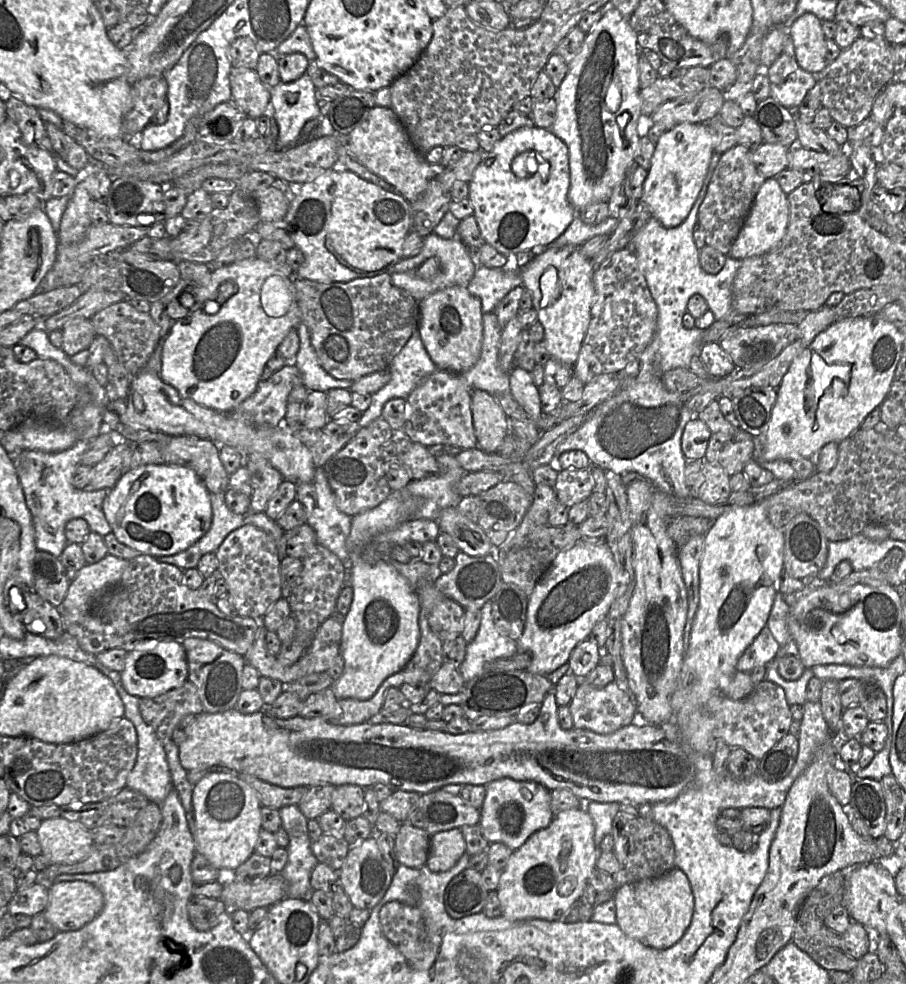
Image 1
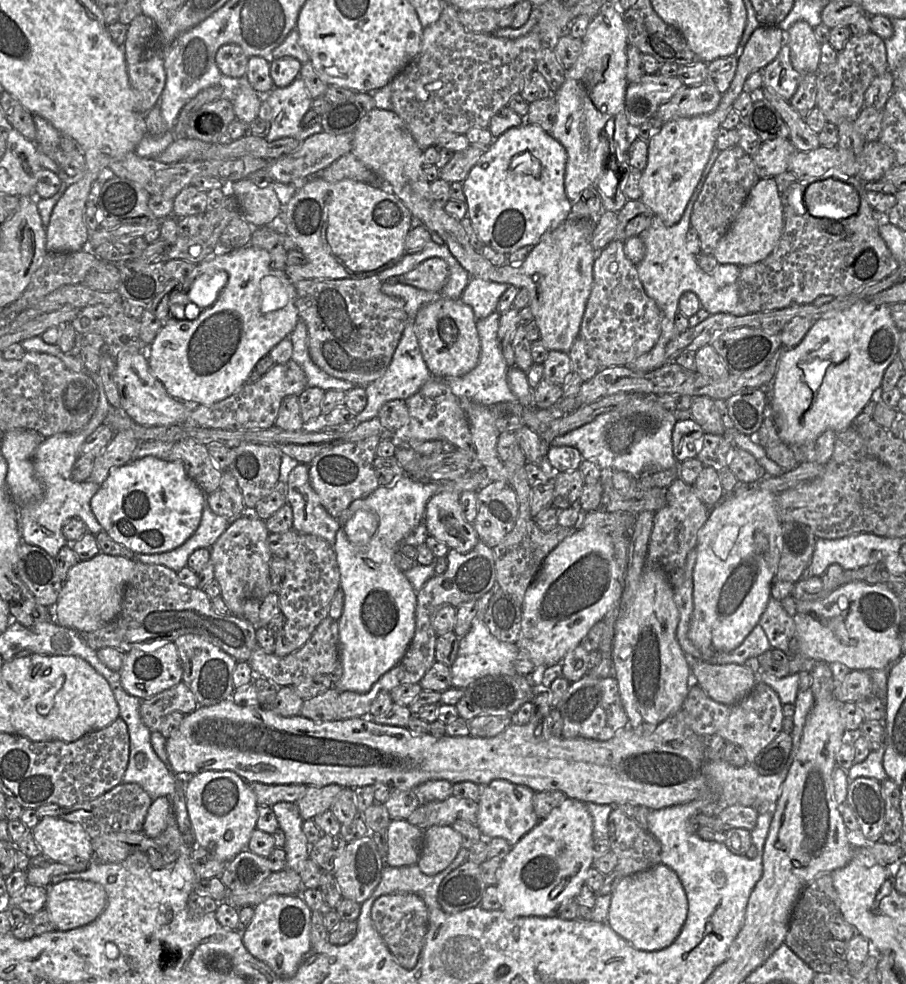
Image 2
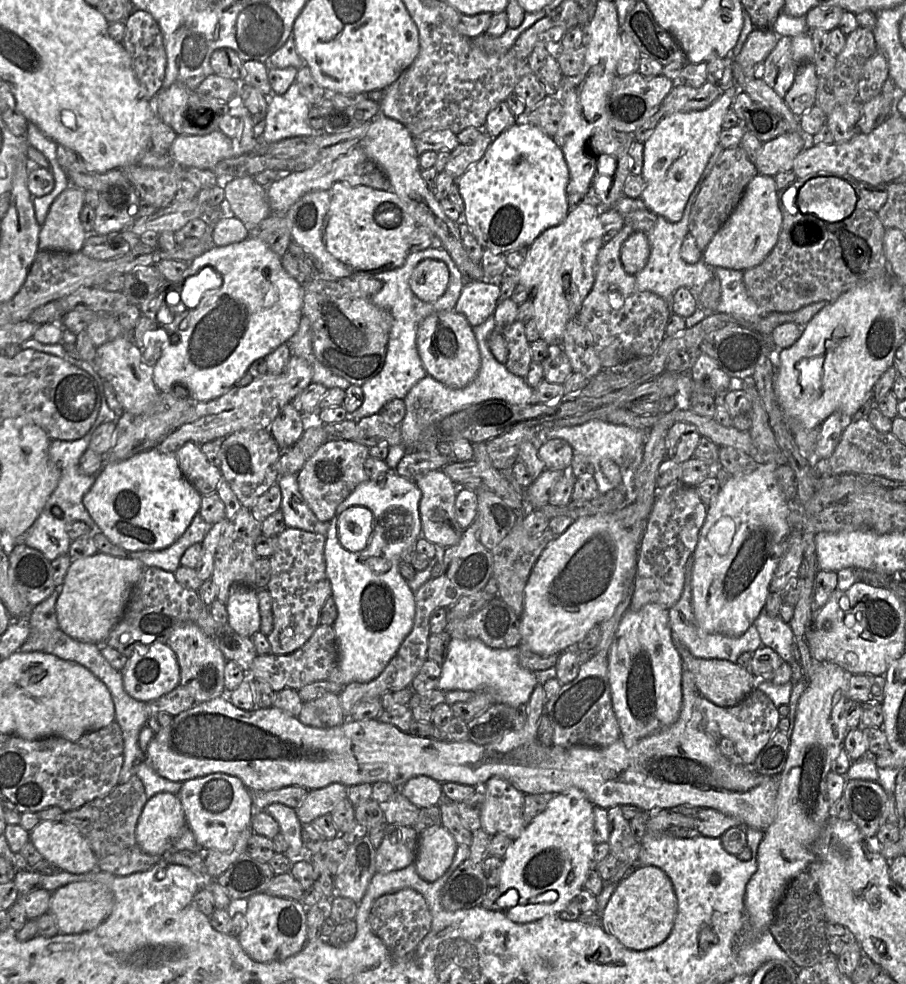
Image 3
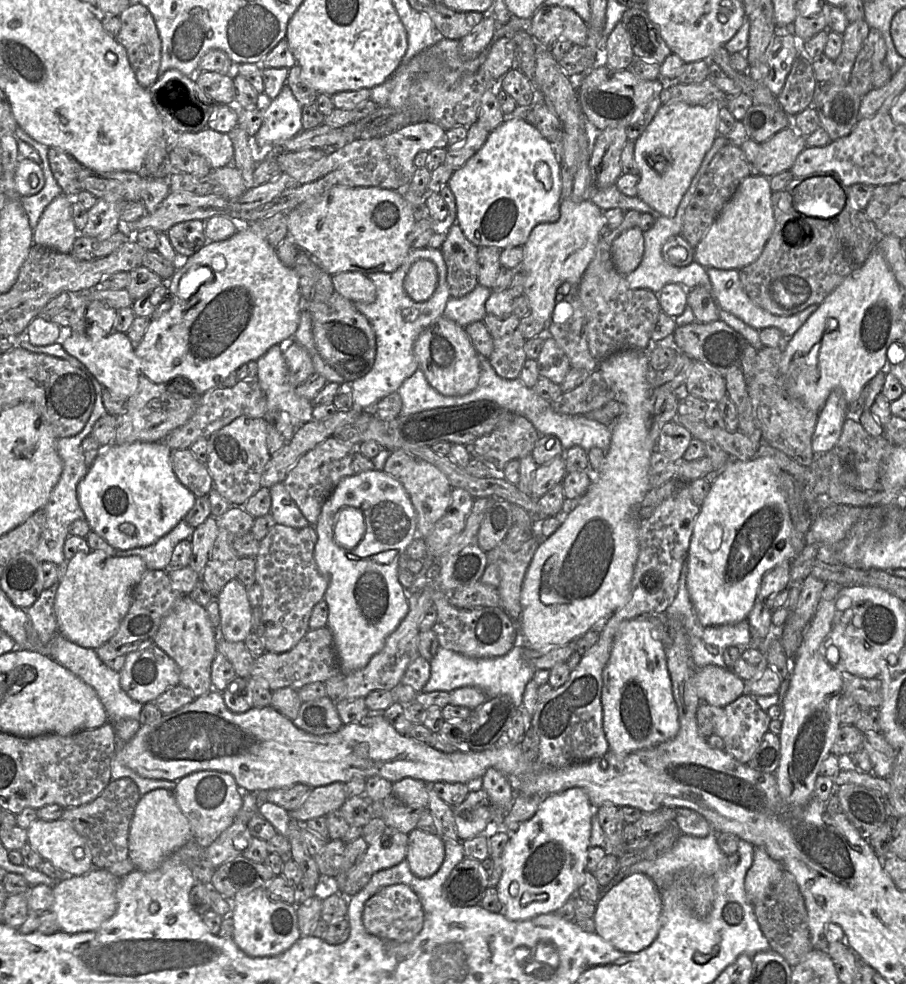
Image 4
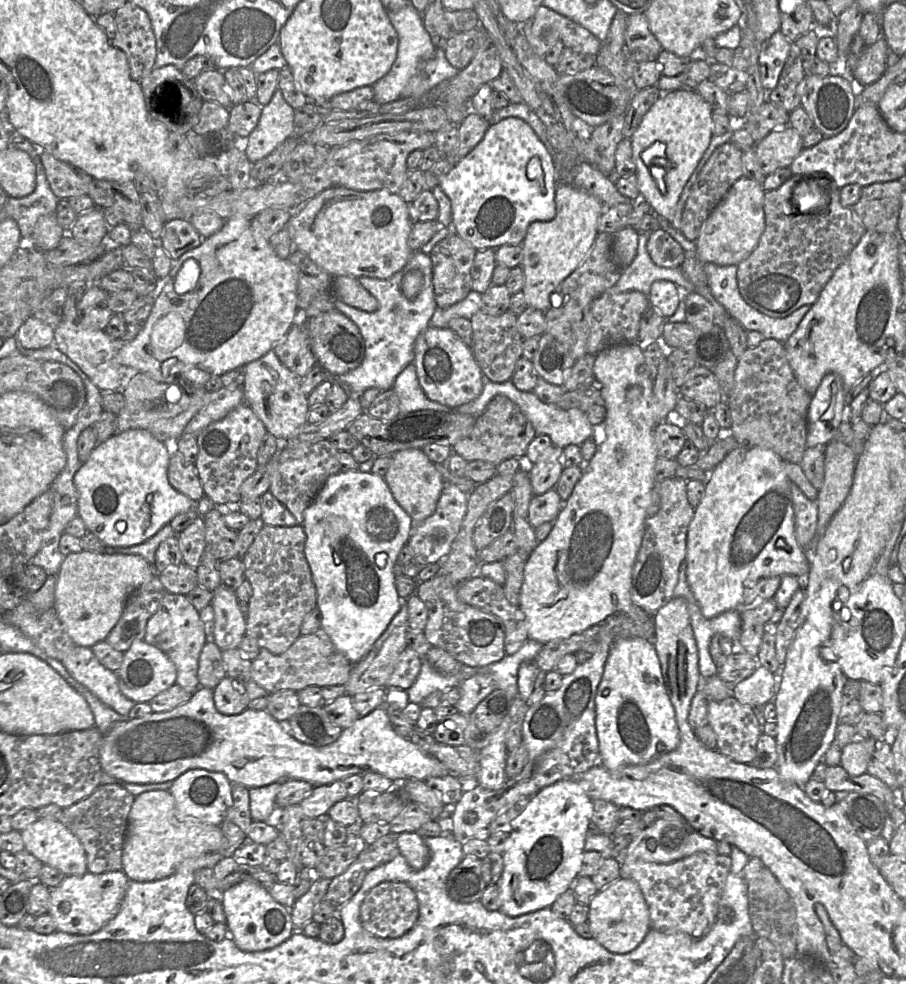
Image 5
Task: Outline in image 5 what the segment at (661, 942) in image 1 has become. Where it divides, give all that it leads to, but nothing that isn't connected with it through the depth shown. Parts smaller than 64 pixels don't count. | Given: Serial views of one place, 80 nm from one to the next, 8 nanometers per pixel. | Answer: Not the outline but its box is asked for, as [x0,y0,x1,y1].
[588,878,651,954]

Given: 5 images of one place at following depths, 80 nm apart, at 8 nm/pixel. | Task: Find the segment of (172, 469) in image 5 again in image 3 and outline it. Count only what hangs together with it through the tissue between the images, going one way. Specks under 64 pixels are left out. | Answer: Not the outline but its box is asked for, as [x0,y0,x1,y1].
[175,442,222,496]

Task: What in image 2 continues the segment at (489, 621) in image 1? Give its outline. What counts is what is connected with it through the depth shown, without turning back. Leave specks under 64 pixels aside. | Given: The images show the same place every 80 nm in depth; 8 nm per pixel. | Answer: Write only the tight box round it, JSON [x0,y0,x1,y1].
[450,583,519,689]

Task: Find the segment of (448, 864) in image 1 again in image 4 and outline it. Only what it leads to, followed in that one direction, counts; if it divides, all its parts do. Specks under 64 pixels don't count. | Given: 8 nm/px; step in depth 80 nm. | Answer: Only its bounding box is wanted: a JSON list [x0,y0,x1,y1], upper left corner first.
[406,829,445,878]

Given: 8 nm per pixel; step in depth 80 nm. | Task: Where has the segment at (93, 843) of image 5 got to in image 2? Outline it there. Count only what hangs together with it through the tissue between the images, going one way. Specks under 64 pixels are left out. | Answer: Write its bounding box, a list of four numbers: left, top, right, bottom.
[60,783,152,839]

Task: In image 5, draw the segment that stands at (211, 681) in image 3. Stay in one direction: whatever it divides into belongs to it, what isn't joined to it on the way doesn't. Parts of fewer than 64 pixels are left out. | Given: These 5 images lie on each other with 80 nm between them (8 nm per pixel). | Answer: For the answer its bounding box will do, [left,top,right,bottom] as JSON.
[144,592,207,692]

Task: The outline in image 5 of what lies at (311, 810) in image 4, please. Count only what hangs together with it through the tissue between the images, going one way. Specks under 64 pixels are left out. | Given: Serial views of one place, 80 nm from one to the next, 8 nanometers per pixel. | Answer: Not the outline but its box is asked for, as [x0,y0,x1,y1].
[299,780,347,818]

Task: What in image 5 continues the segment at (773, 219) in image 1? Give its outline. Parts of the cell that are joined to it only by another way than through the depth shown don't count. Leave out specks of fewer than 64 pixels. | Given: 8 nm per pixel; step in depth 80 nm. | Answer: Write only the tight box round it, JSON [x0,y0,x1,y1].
[695,176,765,266]

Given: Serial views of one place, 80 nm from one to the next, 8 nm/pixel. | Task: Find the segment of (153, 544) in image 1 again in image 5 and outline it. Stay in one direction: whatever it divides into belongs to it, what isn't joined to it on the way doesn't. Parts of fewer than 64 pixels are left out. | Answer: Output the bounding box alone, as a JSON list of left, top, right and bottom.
[74,429,195,547]

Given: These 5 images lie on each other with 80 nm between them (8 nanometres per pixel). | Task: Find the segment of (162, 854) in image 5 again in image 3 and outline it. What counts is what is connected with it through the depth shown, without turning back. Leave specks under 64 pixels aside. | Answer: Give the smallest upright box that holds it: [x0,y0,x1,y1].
[136,792,186,856]

